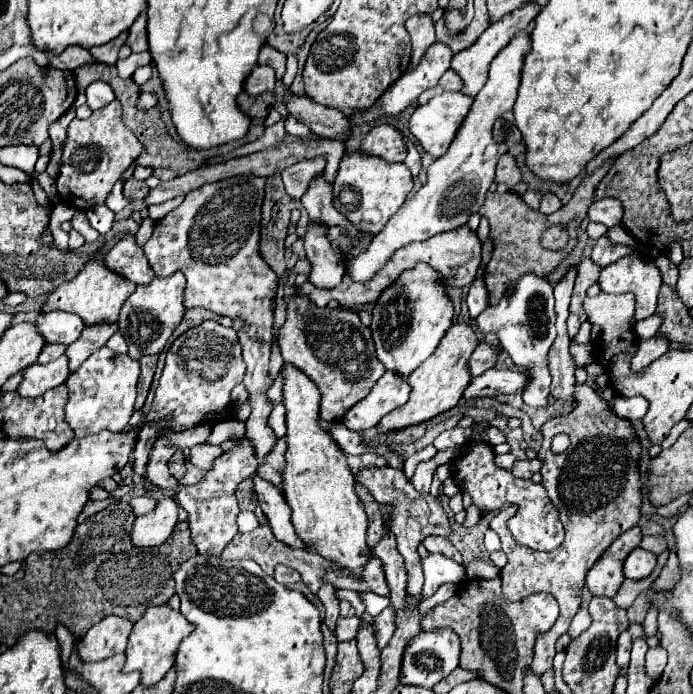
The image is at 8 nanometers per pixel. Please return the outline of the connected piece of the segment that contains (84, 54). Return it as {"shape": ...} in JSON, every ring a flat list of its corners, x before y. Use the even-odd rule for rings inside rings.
{"shape":[[70,45,60,55,56,55,52,51,46,51,46,57,48,57,48,65,50,67,54,67,54,69,68,69,68,71,74,71,76,67,94,61,90,57,90,53,84,47,80,47,80,45]]}

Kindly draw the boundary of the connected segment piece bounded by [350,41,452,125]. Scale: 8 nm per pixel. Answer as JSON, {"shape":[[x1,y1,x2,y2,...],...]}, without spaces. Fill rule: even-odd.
{"shape":[[440,41,432,43,432,45,426,49,424,57,420,59,420,63,418,63,414,69,410,69,410,71,404,73,396,83,392,83,392,87,368,109,368,113,366,113,364,117,352,117,350,123,352,123,352,125,360,125,360,123,374,121,374,119,378,119,378,117,382,117,382,115,388,117,388,115,396,115,396,113,404,111,414,99,418,99,418,95,420,95,422,91,426,91,426,89,430,89,430,87,434,87,434,85,438,83,438,79,450,69,450,61,452,61,452,51,450,51,450,47,448,47,446,43,440,43]]}

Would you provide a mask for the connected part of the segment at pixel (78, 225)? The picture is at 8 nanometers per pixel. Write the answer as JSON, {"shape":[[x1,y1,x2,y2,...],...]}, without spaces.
{"shape":[[76,209,76,213,74,213,74,217,72,217,72,227,90,243,90,241,94,241,96,237,98,237,98,231,96,229,92,229,92,225,88,223,88,217,86,217,86,211,80,211,80,209]]}

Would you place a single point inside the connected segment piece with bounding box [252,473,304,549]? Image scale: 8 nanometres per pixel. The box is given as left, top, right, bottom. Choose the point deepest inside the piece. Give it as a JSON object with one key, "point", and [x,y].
{"point":[272,500]}

